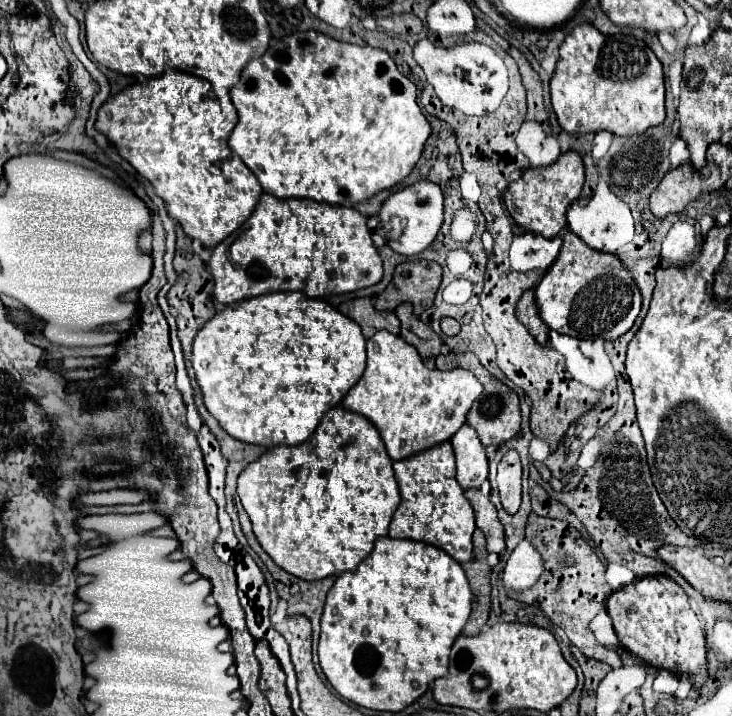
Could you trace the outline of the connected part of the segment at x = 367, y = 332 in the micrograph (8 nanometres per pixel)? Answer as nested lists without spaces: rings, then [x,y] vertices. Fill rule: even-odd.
[[[369,298],[347,300],[341,306],[341,312],[361,326],[365,338],[371,338],[379,330],[399,334],[399,320],[397,320],[395,312],[389,312],[389,310],[387,312],[377,312]]]

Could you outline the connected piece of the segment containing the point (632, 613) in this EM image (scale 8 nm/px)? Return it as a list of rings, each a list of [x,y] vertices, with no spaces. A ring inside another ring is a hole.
[[[645,576],[619,588],[607,598],[607,614],[623,648],[631,650],[655,668],[679,676],[691,676],[695,686],[701,686],[707,680],[705,622],[691,608],[689,596],[683,588],[669,576]]]

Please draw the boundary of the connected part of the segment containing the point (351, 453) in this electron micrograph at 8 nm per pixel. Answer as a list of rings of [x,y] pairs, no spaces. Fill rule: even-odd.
[[[335,406],[331,408],[329,412],[325,412],[319,428],[313,432],[313,436],[309,436],[309,440],[305,440],[303,444],[299,446],[275,446],[271,450],[267,450],[257,462],[251,462],[239,476],[239,482],[237,482],[237,494],[241,498],[241,504],[253,524],[253,534],[257,538],[257,542],[261,544],[261,548],[271,556],[271,560],[283,568],[285,572],[289,572],[291,576],[295,578],[301,578],[301,580],[307,580],[307,582],[315,582],[315,580],[323,580],[327,576],[339,576],[341,572],[355,572],[359,562],[365,560],[369,556],[369,552],[373,550],[373,544],[377,538],[381,536],[387,536],[387,530],[389,530],[389,522],[391,522],[391,516],[393,512],[397,510],[399,502],[401,502],[401,496],[399,496],[399,488],[397,488],[397,482],[395,482],[395,476],[393,476],[393,462],[389,460],[387,452],[385,452],[385,446],[383,446],[383,440],[377,432],[377,428],[361,414],[353,414],[353,412],[347,412],[345,408],[341,406]]]

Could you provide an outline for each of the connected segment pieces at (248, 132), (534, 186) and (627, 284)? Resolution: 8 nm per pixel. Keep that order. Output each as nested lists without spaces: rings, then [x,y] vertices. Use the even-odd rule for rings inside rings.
[[[295,32],[283,40],[277,40],[273,46],[269,46],[269,50],[257,58],[251,60],[245,70],[241,72],[241,80],[237,86],[231,88],[231,100],[235,104],[235,110],[239,114],[239,122],[235,126],[235,130],[229,136],[229,148],[247,164],[247,168],[257,176],[259,184],[263,186],[263,190],[267,194],[273,194],[277,198],[311,198],[317,202],[327,202],[327,204],[339,204],[339,206],[353,206],[357,202],[369,200],[371,196],[379,194],[381,190],[389,190],[395,184],[403,182],[413,166],[417,164],[417,160],[421,158],[423,146],[431,134],[431,124],[427,122],[427,118],[423,116],[421,108],[417,106],[417,88],[415,84],[403,76],[397,66],[395,60],[379,48],[369,48],[369,46],[355,46],[355,44],[345,44],[345,42],[337,42],[321,32]]]
[[[565,152],[559,156],[555,164],[547,168],[525,170],[515,182],[509,184],[509,188],[503,194],[503,202],[517,226],[521,226],[527,232],[537,232],[545,238],[555,238],[567,226],[565,212],[581,194],[583,182],[585,170],[581,156],[577,152]]]
[[[573,232],[563,236],[563,248],[537,284],[535,300],[543,322],[551,330],[589,340],[615,340],[623,336],[639,316],[643,302],[635,280],[629,278],[619,258],[585,248]]]

